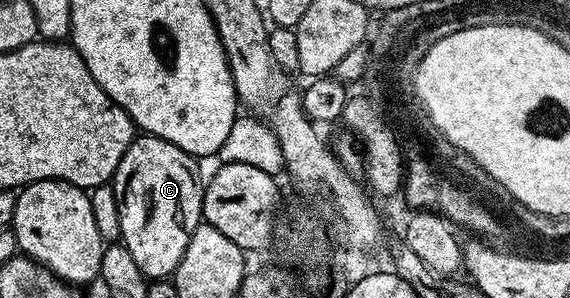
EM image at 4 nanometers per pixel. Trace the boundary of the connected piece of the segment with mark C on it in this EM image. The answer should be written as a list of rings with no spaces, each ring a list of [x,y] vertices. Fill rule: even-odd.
[[[140,134],[133,139],[126,154],[122,154],[122,162],[118,162],[118,170],[112,176],[110,185],[117,198],[118,218],[121,219],[120,240],[130,250],[134,262],[138,262],[138,270],[142,270],[149,281],[163,280],[175,273],[178,262],[182,262],[182,254],[186,254],[186,246],[190,246],[194,230],[202,223],[204,184],[196,164],[199,164],[197,157],[178,146],[157,136]]]

